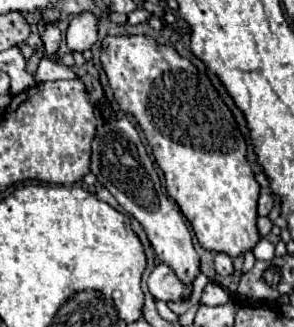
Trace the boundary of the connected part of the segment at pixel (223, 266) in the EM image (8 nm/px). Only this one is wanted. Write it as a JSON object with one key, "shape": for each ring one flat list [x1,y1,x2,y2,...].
{"shape":[[215,253,215,271,219,275,223,275,223,277,231,275,233,273,233,261,231,261,231,257,225,255,225,253]]}

